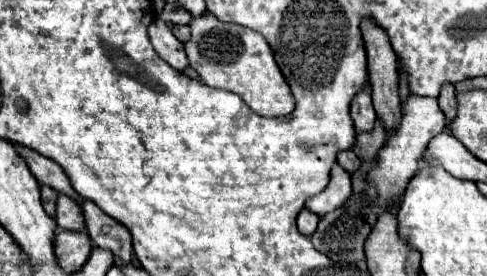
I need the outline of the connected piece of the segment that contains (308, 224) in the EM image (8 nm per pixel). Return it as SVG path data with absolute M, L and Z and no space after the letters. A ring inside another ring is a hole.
M301 210L299 218L297 218L297 228L303 236L311 236L315 232L317 224L319 224L319 218L315 214L311 214L309 210Z

